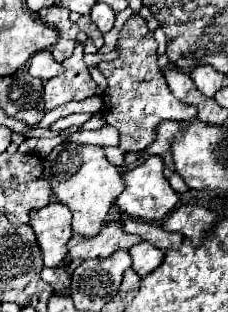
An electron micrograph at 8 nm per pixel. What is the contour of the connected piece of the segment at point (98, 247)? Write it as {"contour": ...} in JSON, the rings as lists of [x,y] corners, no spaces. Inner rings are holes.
{"contour":[[[108,223],[92,239],[72,235],[72,239],[68,241],[68,255],[66,255],[64,263],[70,263],[74,259],[104,259],[104,257],[112,255],[114,251],[130,249],[132,245],[136,245],[140,241],[142,241],[140,235],[124,233],[124,231],[120,231],[120,227],[116,227],[116,223]]]}

